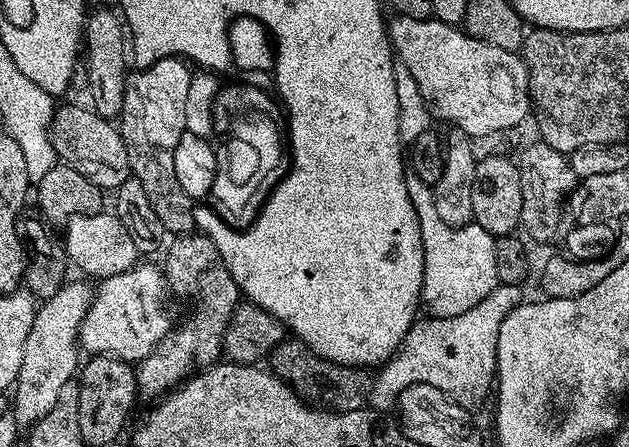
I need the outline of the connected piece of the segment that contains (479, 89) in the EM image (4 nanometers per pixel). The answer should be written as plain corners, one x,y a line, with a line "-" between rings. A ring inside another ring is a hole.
392,17
389,35
394,55
407,67
406,75
417,82
432,117
440,116
447,126
479,138
515,128
532,115
529,74
519,52
489,46
489,42
468,36
462,27
434,18

